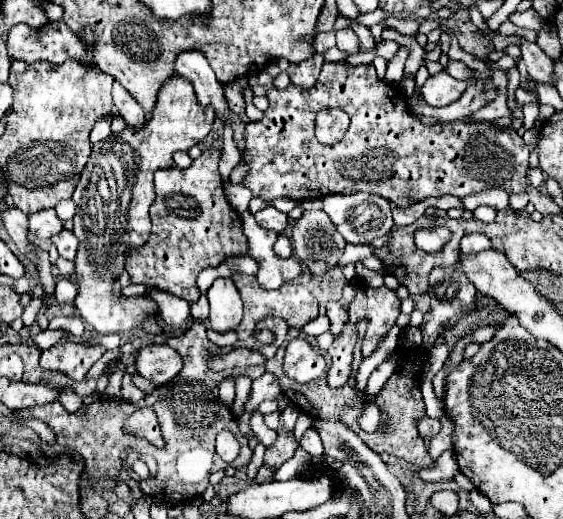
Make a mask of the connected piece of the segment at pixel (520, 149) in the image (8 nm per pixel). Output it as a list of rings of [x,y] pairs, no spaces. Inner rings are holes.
[[[325,63],[321,69],[321,75],[317,79],[317,83],[311,89],[303,89],[297,85],[289,85],[287,89],[271,89],[267,93],[269,97],[269,109],[263,113],[263,119],[259,121],[249,121],[245,125],[245,149],[241,151],[241,161],[249,167],[247,175],[243,179],[243,185],[255,195],[255,197],[263,197],[263,199],[277,199],[277,197],[287,197],[293,201],[305,201],[305,199],[319,199],[325,197],[329,193],[343,193],[343,195],[351,195],[351,193],[375,193],[381,195],[389,201],[393,201],[397,207],[409,207],[413,203],[419,203],[427,197],[443,197],[443,195],[455,195],[455,197],[465,197],[469,193],[479,193],[483,189],[491,189],[491,187],[499,187],[505,189],[509,195],[511,193],[523,193],[527,189],[527,171],[529,171],[529,147],[525,145],[525,141],[521,139],[521,135],[513,129],[513,127],[497,127],[491,121],[473,121],[469,117],[463,117],[459,121],[453,123],[437,123],[437,125],[425,125],[421,123],[407,105],[407,95],[403,91],[403,87],[399,83],[385,83],[385,79],[377,77],[377,71],[373,65],[359,65],[359,67],[347,67],[343,63]],[[323,107],[339,107],[343,109],[349,117],[351,117],[351,125],[345,133],[345,137],[335,143],[335,145],[323,145],[317,141],[315,137],[315,115],[323,109]]]

